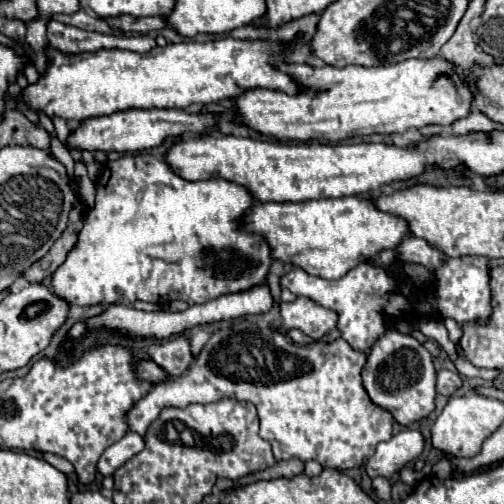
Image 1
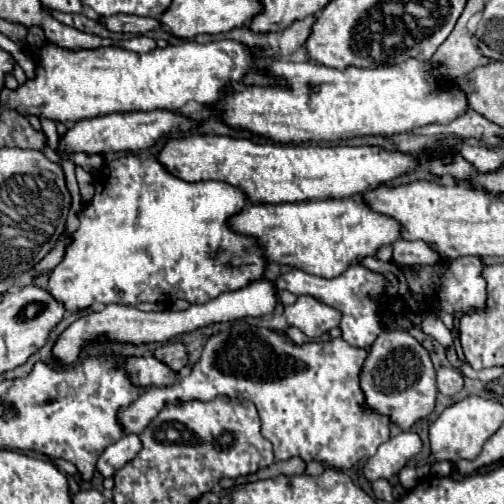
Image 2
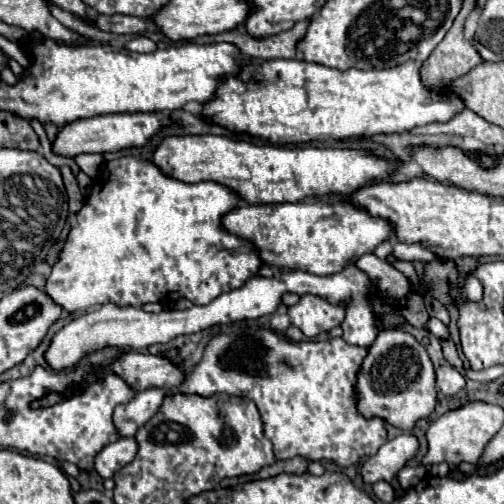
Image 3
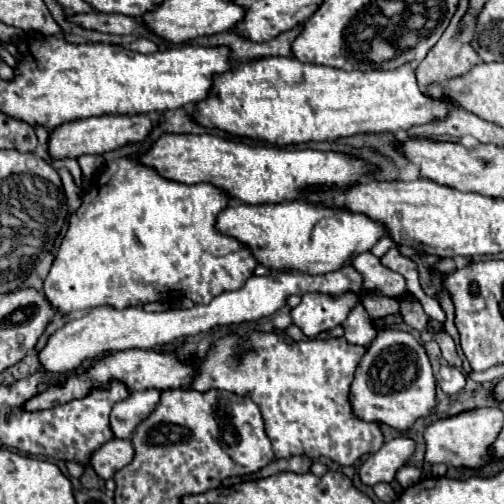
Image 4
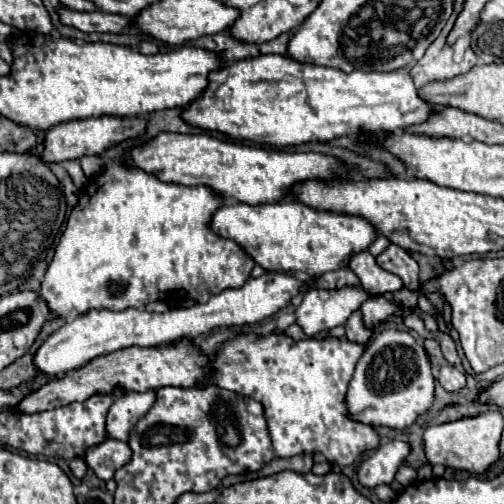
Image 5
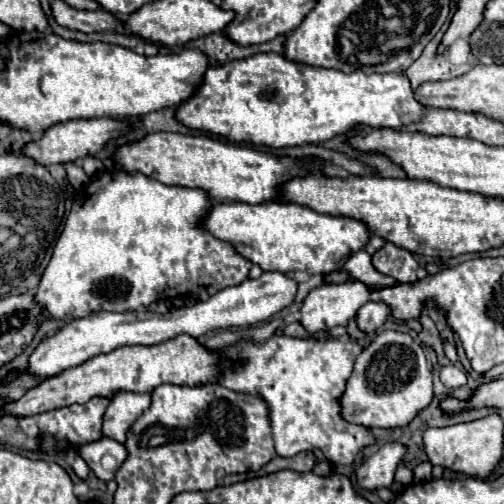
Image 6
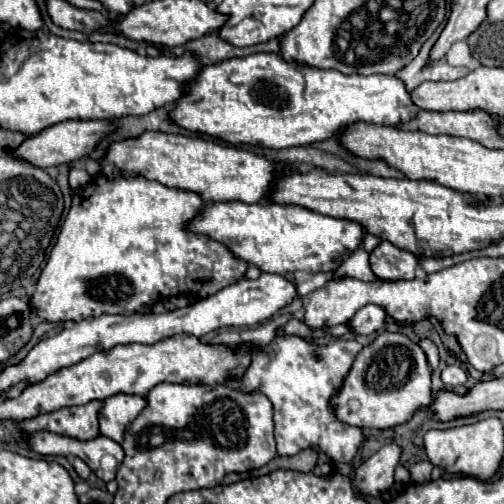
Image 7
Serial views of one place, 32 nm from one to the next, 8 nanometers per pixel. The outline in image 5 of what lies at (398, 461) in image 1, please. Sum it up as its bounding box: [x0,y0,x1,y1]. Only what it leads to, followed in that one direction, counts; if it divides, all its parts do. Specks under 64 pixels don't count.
[358,440,410,488]

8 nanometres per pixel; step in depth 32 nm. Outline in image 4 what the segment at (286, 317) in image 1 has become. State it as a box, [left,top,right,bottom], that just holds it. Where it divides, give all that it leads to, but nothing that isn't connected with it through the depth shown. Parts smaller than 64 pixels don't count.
[292,292,358,338]

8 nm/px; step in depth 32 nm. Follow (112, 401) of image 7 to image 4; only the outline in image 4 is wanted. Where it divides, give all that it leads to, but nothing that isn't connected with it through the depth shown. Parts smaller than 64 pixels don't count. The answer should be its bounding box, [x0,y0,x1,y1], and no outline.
[110,388,160,438]

